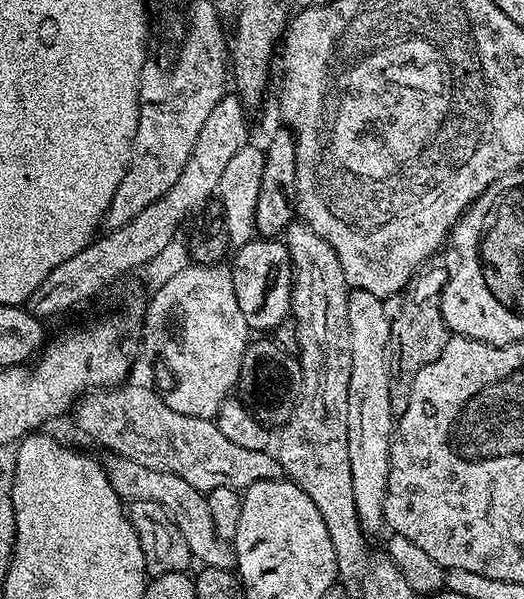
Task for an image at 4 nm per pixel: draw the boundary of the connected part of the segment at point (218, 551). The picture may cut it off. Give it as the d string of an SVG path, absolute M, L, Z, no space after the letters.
M109 454L107 458L103 460L104 471L108 475L110 485L114 485L121 499L141 499L162 505L170 513L178 529L182 529L182 537L186 537L186 545L190 545L193 560L206 567L217 567L227 571L235 568L236 553L233 544L216 534L214 517L210 517L210 505L205 492L194 489L194 485L182 481L182 477L158 469L148 469L146 465L138 465L138 461L130 461L121 455Z

